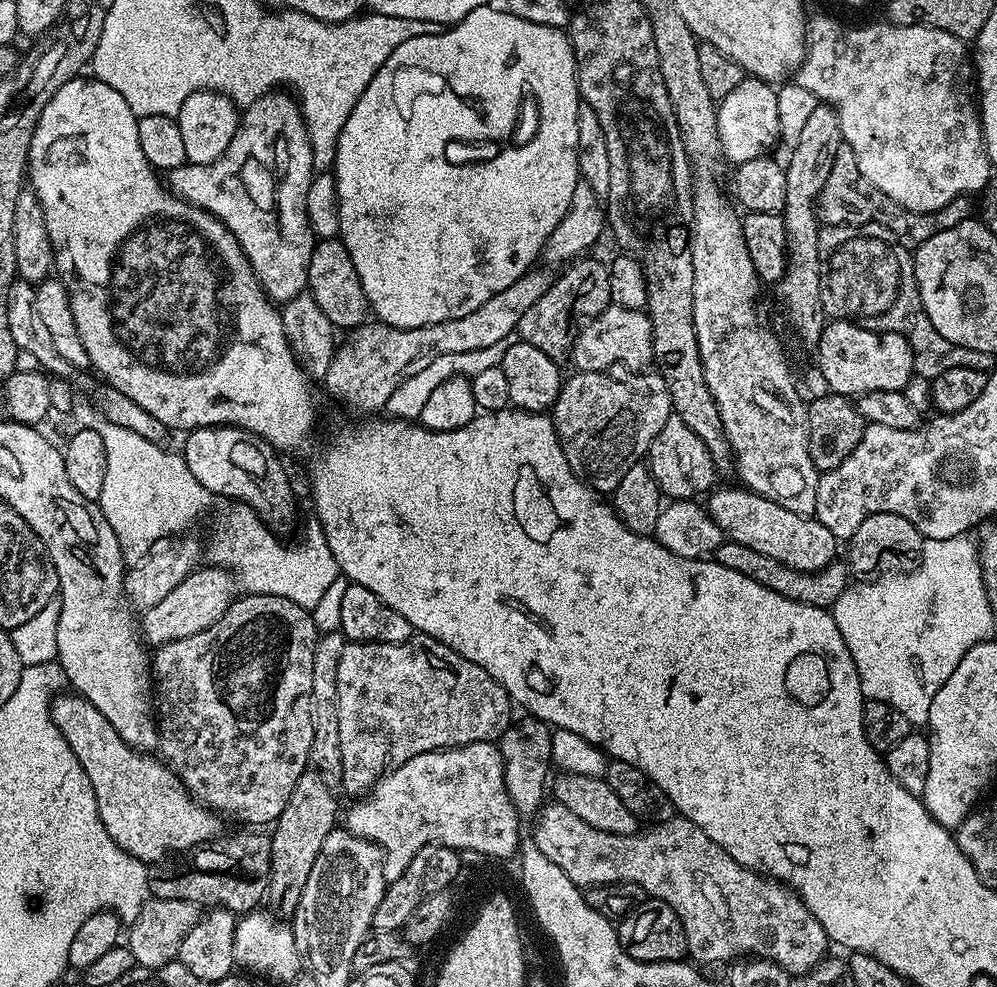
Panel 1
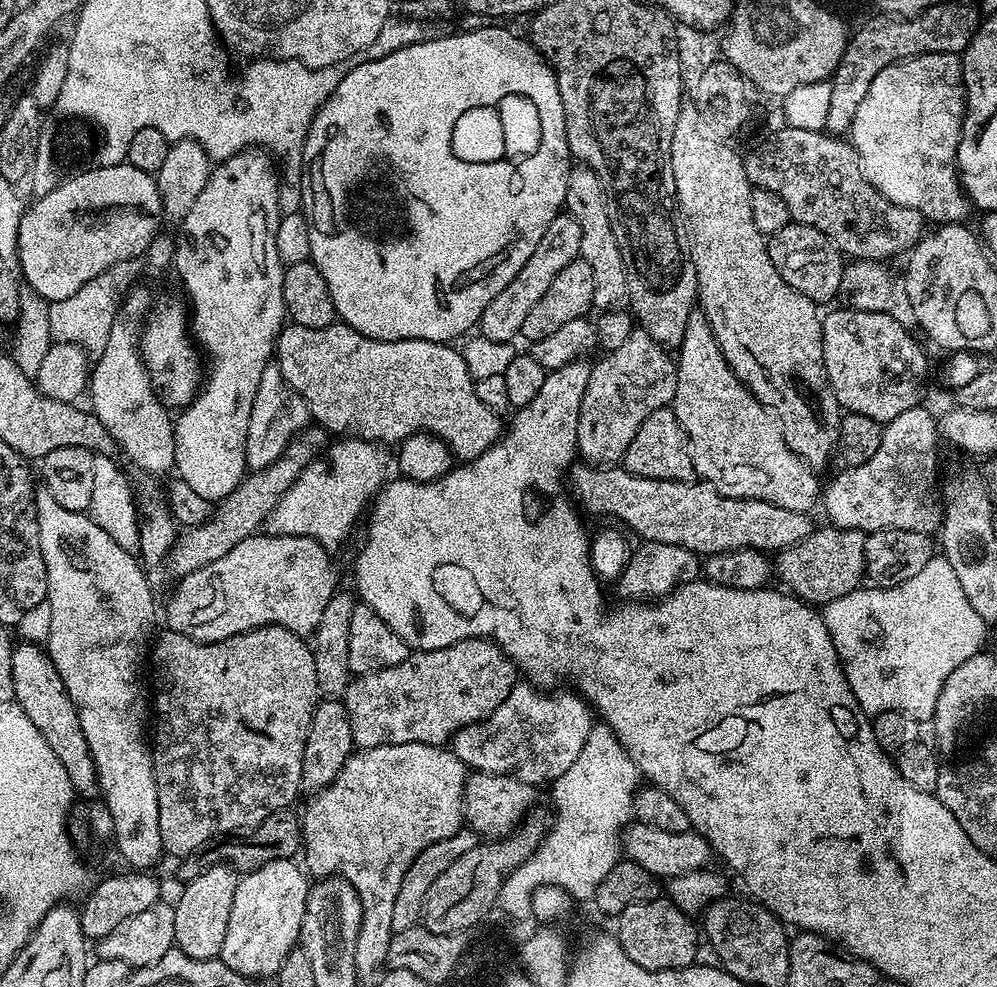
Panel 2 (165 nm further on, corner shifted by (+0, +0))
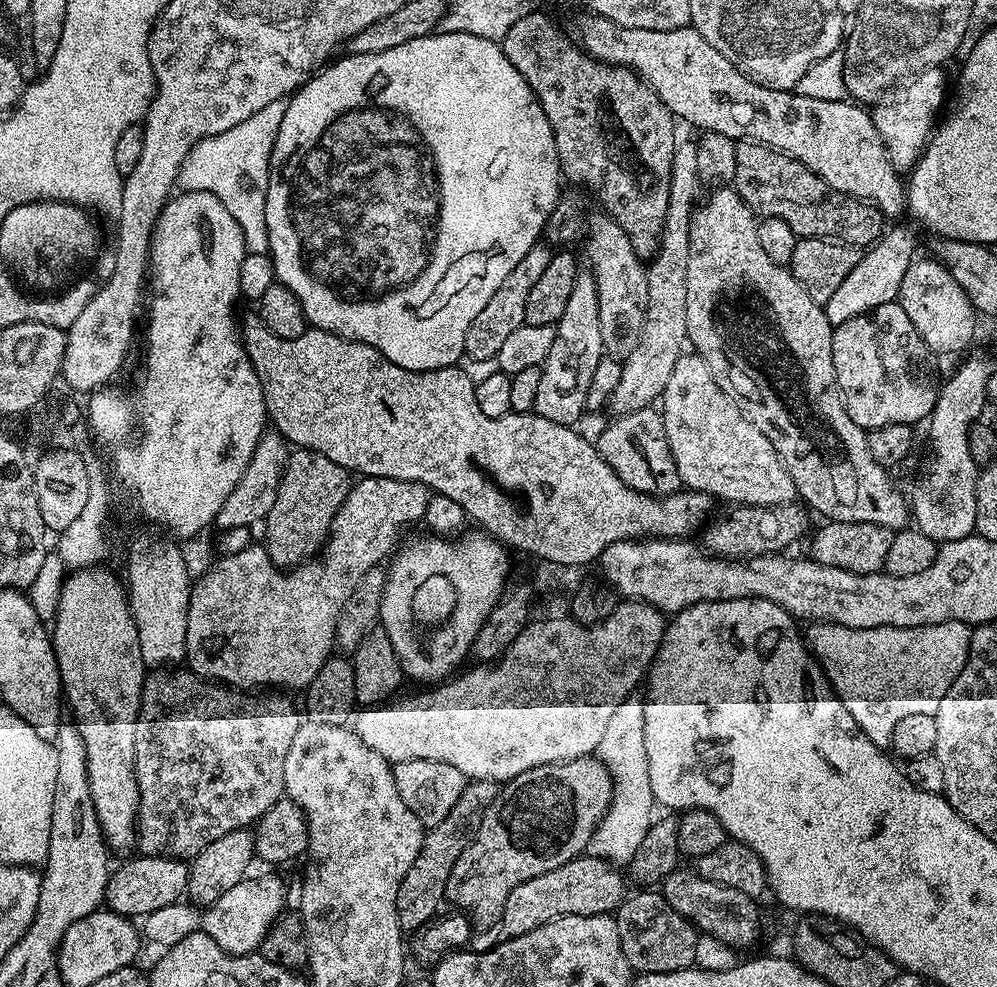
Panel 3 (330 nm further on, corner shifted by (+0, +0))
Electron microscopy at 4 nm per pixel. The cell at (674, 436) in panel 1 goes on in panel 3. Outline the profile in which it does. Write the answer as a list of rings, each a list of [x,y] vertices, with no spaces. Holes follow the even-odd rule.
[[[655,407],[634,410],[609,421],[601,430],[600,437],[595,437],[594,443],[610,470],[614,470],[614,474],[618,474],[618,478],[622,478],[626,486],[646,492],[649,496],[668,496],[671,492],[681,491],[678,466],[666,438],[664,418]]]

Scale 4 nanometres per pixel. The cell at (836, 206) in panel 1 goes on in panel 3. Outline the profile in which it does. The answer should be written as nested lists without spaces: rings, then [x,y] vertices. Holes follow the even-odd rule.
[[[737,143],[732,184],[757,217],[782,218],[797,238],[819,236],[864,250],[886,231],[886,217],[867,200],[855,200],[826,186],[802,162],[765,144]]]

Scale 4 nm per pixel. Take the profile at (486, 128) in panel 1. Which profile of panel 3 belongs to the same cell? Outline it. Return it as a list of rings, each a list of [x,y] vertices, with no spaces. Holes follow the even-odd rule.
[[[437,30],[422,38],[402,42],[402,46],[390,50],[342,56],[333,59],[311,80],[300,85],[283,105],[282,126],[278,126],[272,147],[272,166],[268,169],[267,255],[272,257],[276,280],[285,284],[298,298],[311,327],[374,346],[374,350],[390,358],[390,362],[406,370],[425,372],[451,368],[459,365],[464,356],[470,322],[478,318],[482,306],[490,302],[506,274],[510,274],[510,270],[514,270],[514,266],[518,266],[518,262],[522,262],[522,258],[526,258],[528,251],[544,236],[544,228],[558,202],[562,173],[550,122],[526,78],[514,70],[510,58],[506,58],[503,47],[495,40]]]

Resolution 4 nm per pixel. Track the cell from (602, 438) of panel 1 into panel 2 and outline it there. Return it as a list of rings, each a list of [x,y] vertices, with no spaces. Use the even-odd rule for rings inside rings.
[[[639,326],[633,327],[630,338],[618,350],[601,357],[592,364],[586,394],[582,394],[576,450],[579,459],[589,465],[616,466],[623,461],[644,419],[654,410],[671,405],[676,389],[676,362],[669,349],[654,342]]]

